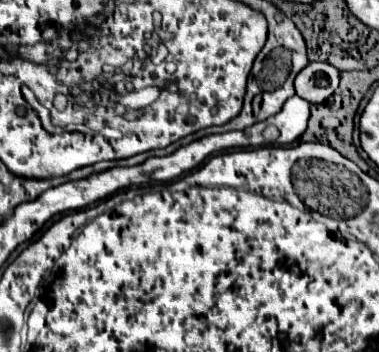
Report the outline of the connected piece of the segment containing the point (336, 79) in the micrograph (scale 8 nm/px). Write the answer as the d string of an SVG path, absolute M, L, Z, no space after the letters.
M326 61L308 63L294 81L296 95L310 103L324 103L340 87L340 71Z

